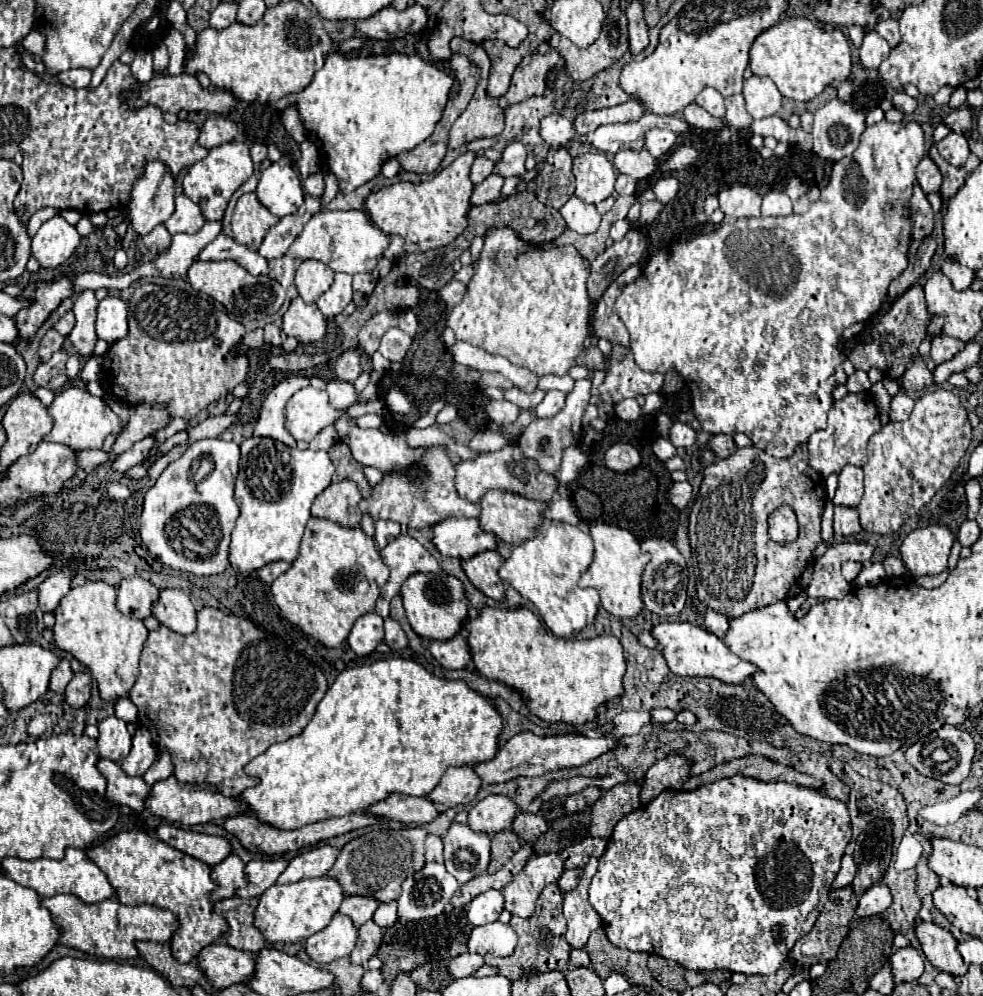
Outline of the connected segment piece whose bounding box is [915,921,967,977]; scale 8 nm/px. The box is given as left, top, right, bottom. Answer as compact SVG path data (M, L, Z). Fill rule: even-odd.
M921 921L915 927L915 933L921 941L925 957L933 963L935 969L957 977L967 973L967 965L963 963L963 957L957 949L957 939L947 929Z

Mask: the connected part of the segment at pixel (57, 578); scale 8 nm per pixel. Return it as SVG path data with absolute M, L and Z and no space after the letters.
M67 569L53 571L37 589L39 591L39 607L43 611L53 611L59 605L61 597L69 593L71 579L73 579L73 573Z

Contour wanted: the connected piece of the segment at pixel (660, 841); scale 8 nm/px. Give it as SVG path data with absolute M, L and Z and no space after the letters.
M733 775L715 783L701 785L693 791L665 791L647 805L625 815L615 825L607 851L599 859L599 869L589 885L589 901L601 915L607 937L615 947L661 955L665 959L677 961L685 969L695 971L727 969L743 975L771 975L787 961L787 955L793 949L793 945L813 929L821 909L827 903L831 883L839 873L841 859L845 855L845 847L849 841L851 841L851 819L849 809L843 801L831 799L821 789L809 789L803 785L783 781L765 783L753 777Z

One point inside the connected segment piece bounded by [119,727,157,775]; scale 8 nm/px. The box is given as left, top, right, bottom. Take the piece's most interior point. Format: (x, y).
(143, 754)

